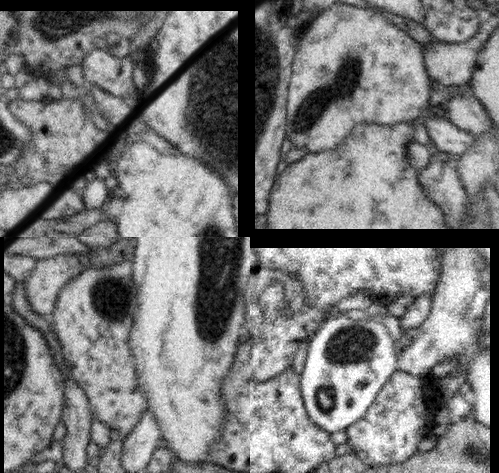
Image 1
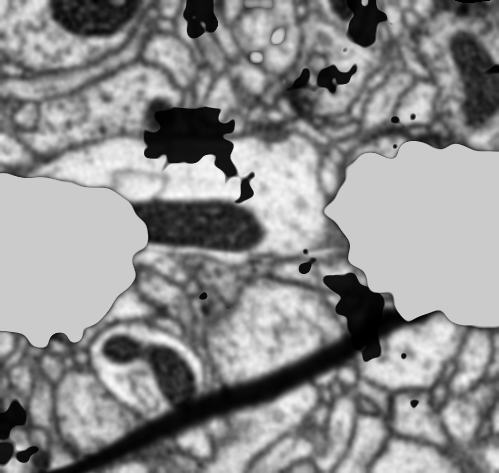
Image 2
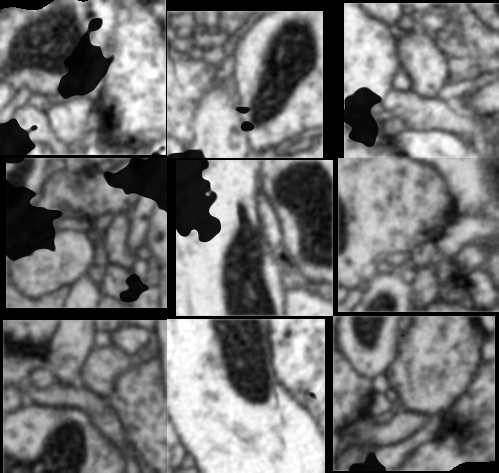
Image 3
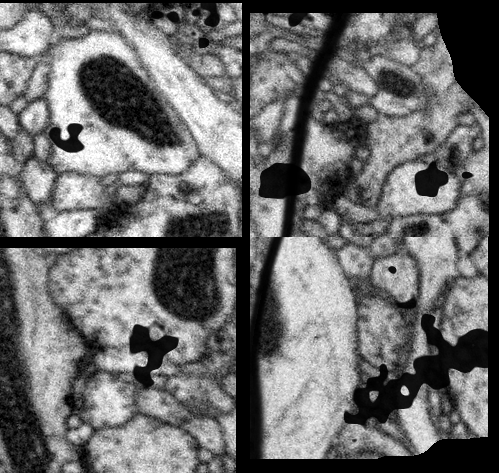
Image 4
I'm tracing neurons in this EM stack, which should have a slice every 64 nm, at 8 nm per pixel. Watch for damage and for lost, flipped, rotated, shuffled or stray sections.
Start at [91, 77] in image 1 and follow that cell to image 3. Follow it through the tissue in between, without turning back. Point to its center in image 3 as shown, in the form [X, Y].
[68, 119]

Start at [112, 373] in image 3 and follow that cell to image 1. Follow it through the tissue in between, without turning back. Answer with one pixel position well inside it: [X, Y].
[43, 286]

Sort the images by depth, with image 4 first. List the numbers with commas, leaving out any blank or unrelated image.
4, 3, 2, 1

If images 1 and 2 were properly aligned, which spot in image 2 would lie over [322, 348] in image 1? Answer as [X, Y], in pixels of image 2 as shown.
[170, 347]

